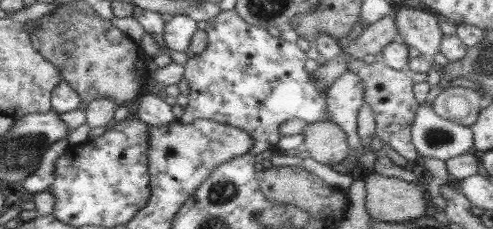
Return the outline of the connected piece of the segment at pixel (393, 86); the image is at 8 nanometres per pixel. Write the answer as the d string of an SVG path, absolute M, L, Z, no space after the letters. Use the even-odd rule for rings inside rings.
M346 57L346 70L352 71L363 84L363 102L365 102L371 113L373 113L375 130L373 135L389 145L395 153L401 155L409 162L418 163L418 155L411 143L411 125L418 101L412 92L411 78L406 71L387 67L383 62L374 61L365 63L362 59Z

